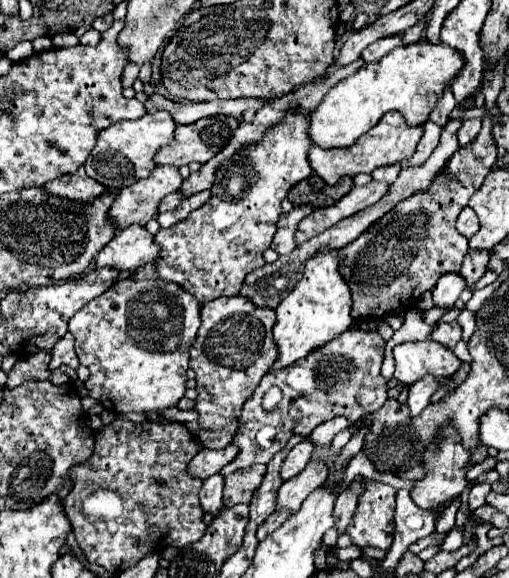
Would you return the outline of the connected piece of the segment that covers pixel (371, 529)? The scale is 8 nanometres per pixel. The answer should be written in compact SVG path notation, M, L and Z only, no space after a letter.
M367 480L367 492L359 498L353 520L347 526L347 536L353 544L365 548L389 548L393 542L393 512L395 512L395 488Z

